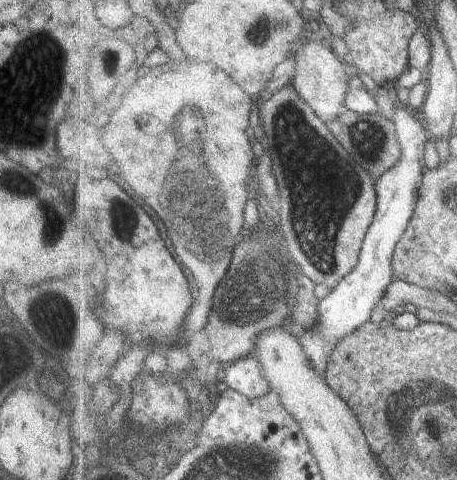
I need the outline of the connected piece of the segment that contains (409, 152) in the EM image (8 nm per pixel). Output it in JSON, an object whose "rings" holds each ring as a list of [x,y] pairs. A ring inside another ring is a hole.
{"rings":[[[399,106],[395,109],[393,118],[398,140],[403,150],[401,161],[387,170],[376,182],[378,197],[377,211],[372,226],[367,230],[359,261],[356,268],[347,274],[340,284],[323,299],[319,300],[317,311],[321,321],[312,329],[300,334],[300,342],[304,344],[306,356],[318,374],[325,374],[329,360],[337,344],[347,335],[365,325],[372,310],[380,306],[389,294],[389,286],[393,284],[393,254],[398,243],[403,239],[409,222],[415,213],[419,201],[419,190],[423,183],[425,166],[424,144],[428,141],[426,130],[422,128],[417,116],[408,114]]]}

